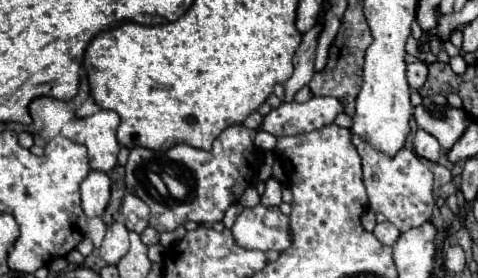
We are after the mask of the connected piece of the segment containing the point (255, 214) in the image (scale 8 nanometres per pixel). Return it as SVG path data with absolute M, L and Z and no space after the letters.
M256 205L252 209L244 209L234 227L232 235L236 239L236 245L242 249L258 249L258 251L284 251L290 247L292 237L290 237L290 225L286 217L284 225L284 215L280 213L280 223L276 227L266 227L262 223L262 217L268 209L262 205Z

